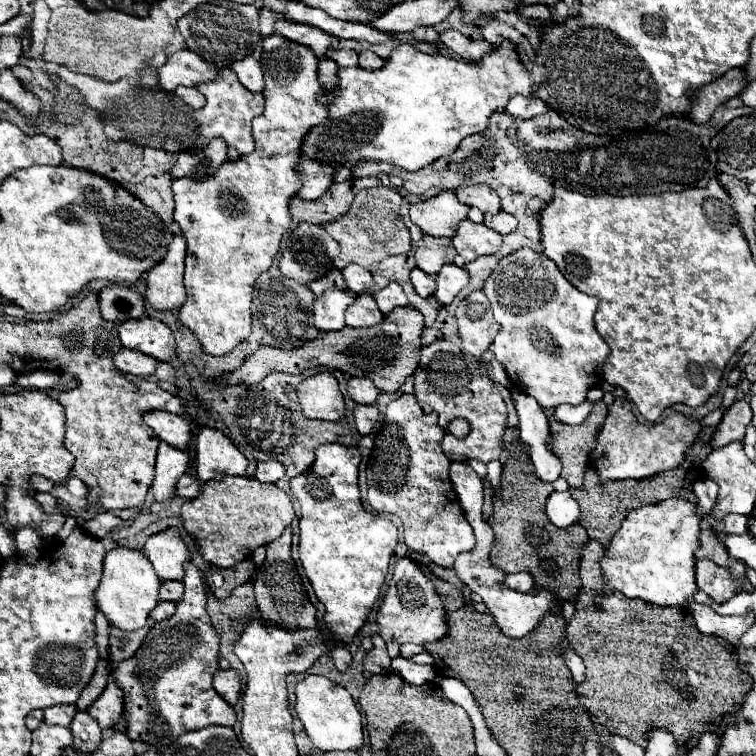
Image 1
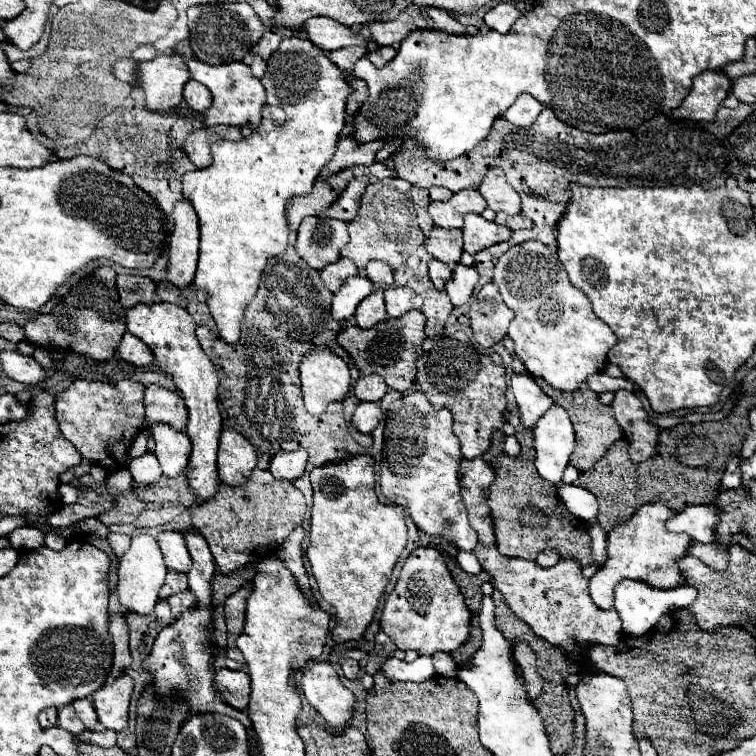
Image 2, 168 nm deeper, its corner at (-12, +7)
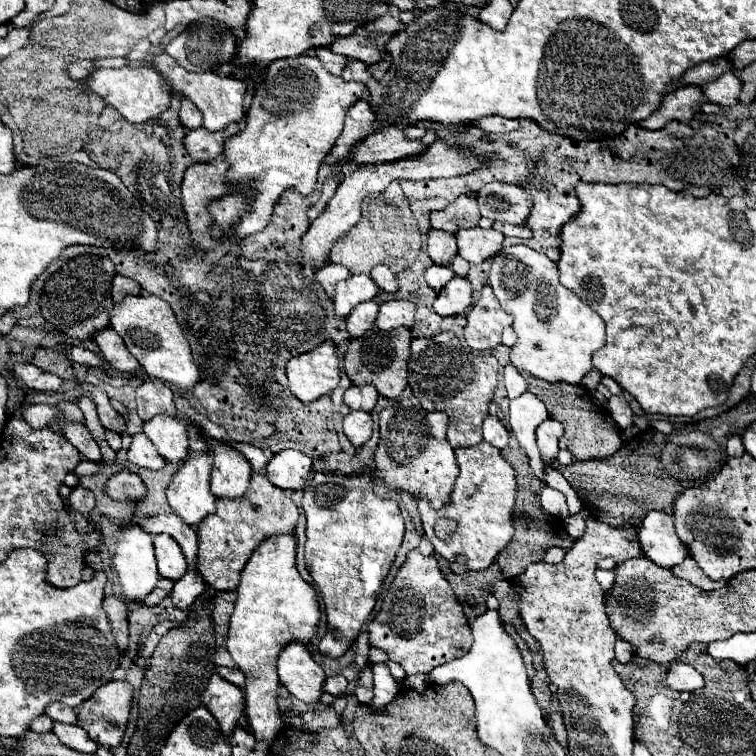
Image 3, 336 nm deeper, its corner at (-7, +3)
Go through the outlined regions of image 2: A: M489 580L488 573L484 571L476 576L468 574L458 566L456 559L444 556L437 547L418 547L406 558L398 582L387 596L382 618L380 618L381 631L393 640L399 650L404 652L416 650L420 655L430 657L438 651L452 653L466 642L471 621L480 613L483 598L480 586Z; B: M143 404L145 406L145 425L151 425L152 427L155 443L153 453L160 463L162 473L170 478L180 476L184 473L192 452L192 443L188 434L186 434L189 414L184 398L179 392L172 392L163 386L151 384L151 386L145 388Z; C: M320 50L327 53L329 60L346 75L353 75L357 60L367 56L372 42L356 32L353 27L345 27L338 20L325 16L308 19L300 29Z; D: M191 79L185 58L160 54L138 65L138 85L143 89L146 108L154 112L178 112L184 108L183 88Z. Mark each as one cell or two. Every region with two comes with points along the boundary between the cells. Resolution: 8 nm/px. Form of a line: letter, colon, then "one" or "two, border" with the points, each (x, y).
A: two, border (445, 556), (445, 566), (463, 595), (466, 607), (474, 616)
B: two, border (150, 424), (167, 423), (185, 432)
C: two, border (367, 47), (364, 45), (348, 45), (333, 49), (327, 53)
D: one

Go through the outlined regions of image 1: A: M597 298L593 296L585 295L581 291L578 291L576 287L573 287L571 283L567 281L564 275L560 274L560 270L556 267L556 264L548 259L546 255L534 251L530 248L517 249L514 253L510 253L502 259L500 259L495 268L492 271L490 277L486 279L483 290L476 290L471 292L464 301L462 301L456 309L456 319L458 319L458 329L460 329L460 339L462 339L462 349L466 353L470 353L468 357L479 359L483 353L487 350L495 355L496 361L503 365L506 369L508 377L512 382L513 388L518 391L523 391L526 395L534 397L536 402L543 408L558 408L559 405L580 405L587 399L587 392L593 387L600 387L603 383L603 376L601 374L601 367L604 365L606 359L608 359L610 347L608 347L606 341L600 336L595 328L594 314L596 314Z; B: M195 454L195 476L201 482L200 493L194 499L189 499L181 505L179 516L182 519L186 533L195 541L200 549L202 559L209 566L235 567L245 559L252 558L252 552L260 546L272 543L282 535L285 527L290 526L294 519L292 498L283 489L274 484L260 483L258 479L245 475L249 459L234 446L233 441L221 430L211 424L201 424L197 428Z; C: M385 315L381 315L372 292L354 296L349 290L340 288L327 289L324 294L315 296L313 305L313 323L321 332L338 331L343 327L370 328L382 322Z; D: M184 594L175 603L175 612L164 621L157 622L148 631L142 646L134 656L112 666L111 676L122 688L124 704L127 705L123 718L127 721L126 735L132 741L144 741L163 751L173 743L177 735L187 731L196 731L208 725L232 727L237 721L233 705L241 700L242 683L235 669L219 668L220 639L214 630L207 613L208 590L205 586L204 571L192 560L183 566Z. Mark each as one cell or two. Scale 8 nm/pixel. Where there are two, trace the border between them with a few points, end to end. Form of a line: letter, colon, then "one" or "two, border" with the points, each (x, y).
A: two, border (483, 289), (483, 293), (490, 304), (493, 318), (499, 327), (488, 347), (489, 349)
B: two, border (245, 475), (226, 475), (218, 480), (201, 482)
C: two, border (355, 296), (344, 312), (344, 322), (346, 325)
D: two, border (219, 668), (212, 676), (211, 685), (215, 692), (232, 706)

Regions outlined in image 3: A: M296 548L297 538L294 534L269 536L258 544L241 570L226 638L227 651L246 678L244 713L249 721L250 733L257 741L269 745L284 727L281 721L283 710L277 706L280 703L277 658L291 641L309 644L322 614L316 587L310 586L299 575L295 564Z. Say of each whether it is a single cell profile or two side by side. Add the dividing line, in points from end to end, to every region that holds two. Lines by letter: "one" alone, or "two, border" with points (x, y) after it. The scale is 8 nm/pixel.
A: one

